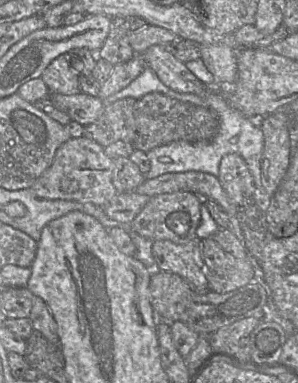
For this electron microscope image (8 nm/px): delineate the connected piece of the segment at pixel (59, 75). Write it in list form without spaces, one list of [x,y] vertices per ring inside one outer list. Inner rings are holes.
[[[71,54],[58,56],[44,70],[41,77],[50,93],[74,95],[81,92],[79,75],[70,66]]]

